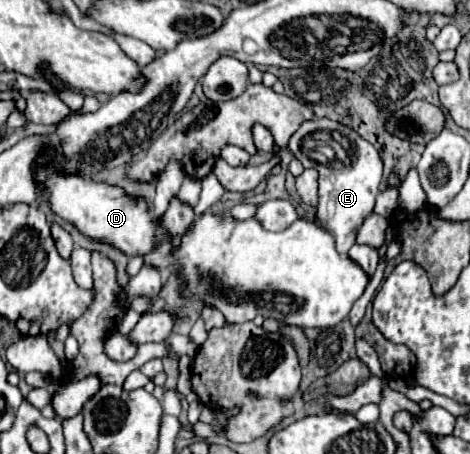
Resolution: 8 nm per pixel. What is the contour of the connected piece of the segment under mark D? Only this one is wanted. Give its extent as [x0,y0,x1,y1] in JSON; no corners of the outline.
[33,152,367,328]

